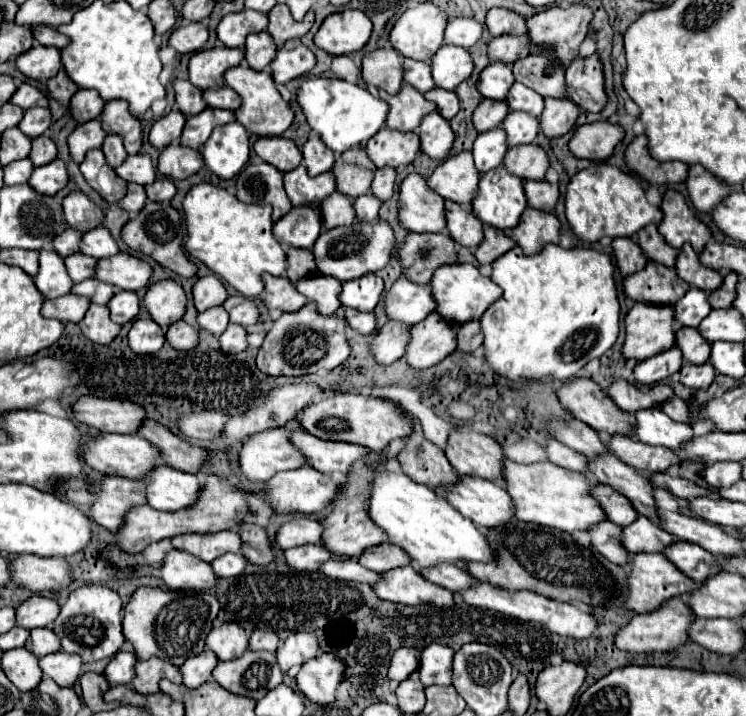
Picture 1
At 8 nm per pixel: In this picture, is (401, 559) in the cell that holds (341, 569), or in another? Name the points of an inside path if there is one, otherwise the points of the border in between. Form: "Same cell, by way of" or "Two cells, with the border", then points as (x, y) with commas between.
Two cells, with the border (358, 559), (359, 564), (361, 564), (361, 566), (364, 566), (365, 568), (372, 570), (373, 572), (378, 572), (380, 575)

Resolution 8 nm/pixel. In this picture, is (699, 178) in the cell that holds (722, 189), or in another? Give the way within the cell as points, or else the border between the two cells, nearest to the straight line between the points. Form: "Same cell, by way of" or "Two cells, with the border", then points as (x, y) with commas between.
Same cell, by way of (711, 183)

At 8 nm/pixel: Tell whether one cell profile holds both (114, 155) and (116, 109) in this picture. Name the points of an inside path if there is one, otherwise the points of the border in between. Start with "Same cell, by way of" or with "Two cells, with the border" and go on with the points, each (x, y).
Two cells, with the border (108, 135), (116, 134), (121, 136), (121, 138), (123, 138), (125, 150), (127, 151), (128, 155)

